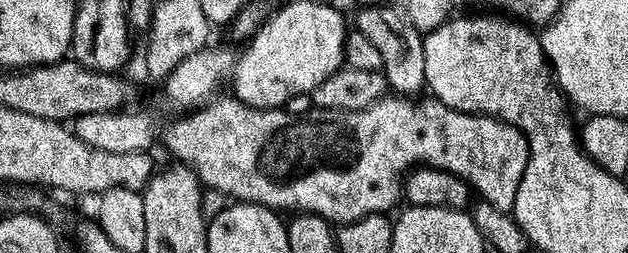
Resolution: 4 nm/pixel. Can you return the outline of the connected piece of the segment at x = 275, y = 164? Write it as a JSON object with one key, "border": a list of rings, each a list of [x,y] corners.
{"border":[[[233,95],[215,96],[206,102],[205,105],[183,112],[166,129],[166,134],[161,134],[160,141],[166,144],[166,149],[171,153],[175,162],[188,165],[194,170],[199,181],[208,189],[220,191],[228,199],[233,199],[238,203],[249,203],[251,205],[263,205],[272,211],[283,211],[291,209],[291,214],[315,213],[317,217],[322,217],[331,223],[345,223],[348,221],[359,221],[361,217],[366,217],[369,213],[391,212],[397,201],[403,200],[402,187],[404,178],[411,169],[423,164],[431,165],[434,169],[443,169],[452,175],[456,175],[470,186],[471,190],[481,200],[487,201],[500,211],[509,214],[516,203],[516,191],[520,191],[520,179],[524,179],[524,171],[528,167],[528,155],[530,145],[526,142],[526,136],[521,129],[511,125],[509,121],[499,121],[497,117],[488,117],[485,113],[461,113],[444,103],[440,103],[432,95],[426,95],[419,105],[413,105],[411,98],[406,95],[387,95],[372,103],[372,107],[364,107],[360,111],[336,111],[335,109],[313,108],[306,114],[291,114],[285,108],[277,109],[254,109],[250,105],[238,100]]]}

